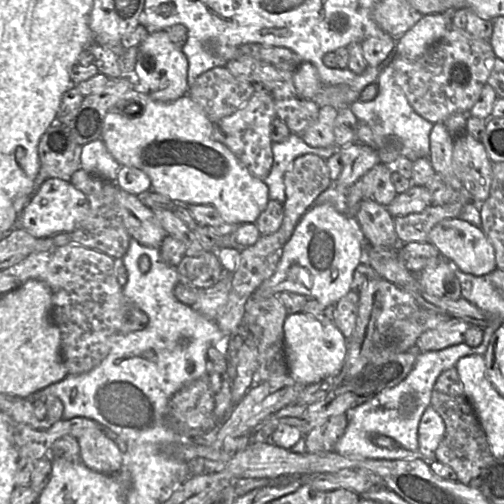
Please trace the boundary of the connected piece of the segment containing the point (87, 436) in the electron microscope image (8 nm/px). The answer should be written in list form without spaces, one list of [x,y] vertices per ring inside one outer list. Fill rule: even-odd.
[[[99,429],[88,430],[77,441],[81,462],[89,469],[114,474],[125,467],[125,454],[111,434]]]

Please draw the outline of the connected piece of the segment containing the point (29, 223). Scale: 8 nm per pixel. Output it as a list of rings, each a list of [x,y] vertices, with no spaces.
[[[48,178],[35,191],[20,215],[19,225],[32,236],[46,238],[60,233],[72,232],[89,215],[86,195],[72,183],[59,178]]]

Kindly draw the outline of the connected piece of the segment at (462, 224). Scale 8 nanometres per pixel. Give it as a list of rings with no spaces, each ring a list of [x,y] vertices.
[[[450,218],[434,226],[428,235],[430,241],[455,268],[475,276],[492,273],[496,268],[495,251],[480,227],[460,218]]]

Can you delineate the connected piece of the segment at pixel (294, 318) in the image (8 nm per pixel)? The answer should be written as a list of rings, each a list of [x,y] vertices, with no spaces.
[[[302,312],[294,313],[286,317],[283,331],[289,375],[297,383],[307,386],[340,374],[347,356],[347,339],[334,322],[322,323]]]

